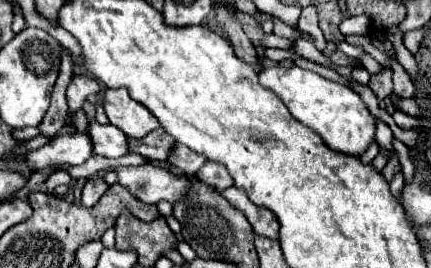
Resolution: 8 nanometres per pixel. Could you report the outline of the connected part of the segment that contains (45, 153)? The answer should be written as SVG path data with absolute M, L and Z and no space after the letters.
M62 133L62 135L56 135L54 139L50 139L48 145L28 153L28 161L32 161L32 169L42 169L42 167L48 167L48 165L62 165L62 163L82 165L90 157L92 157L92 139L90 139L88 133Z

